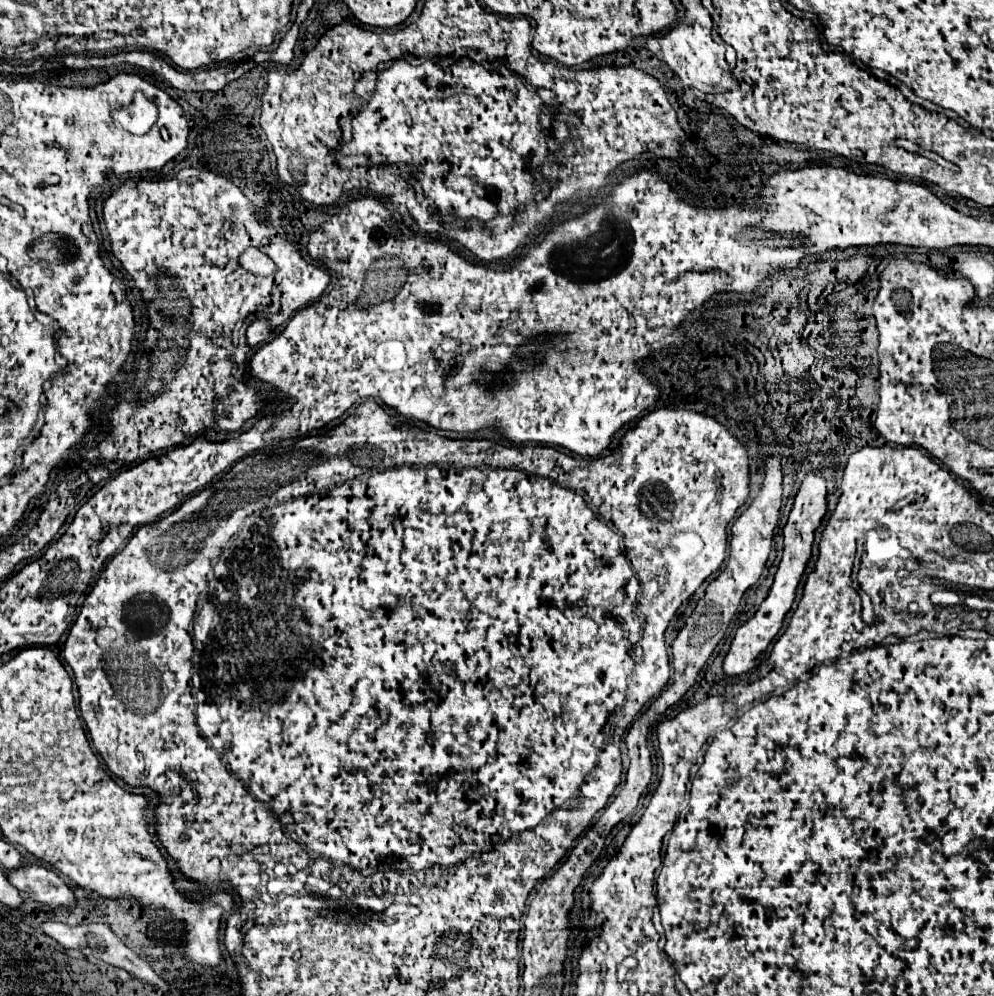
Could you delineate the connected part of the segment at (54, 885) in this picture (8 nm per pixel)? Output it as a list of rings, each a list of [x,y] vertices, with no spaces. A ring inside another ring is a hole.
[[[23,864],[17,870],[7,870],[9,882],[31,896],[33,900],[47,906],[73,906],[73,890],[57,876],[53,870],[47,870],[39,864]]]

